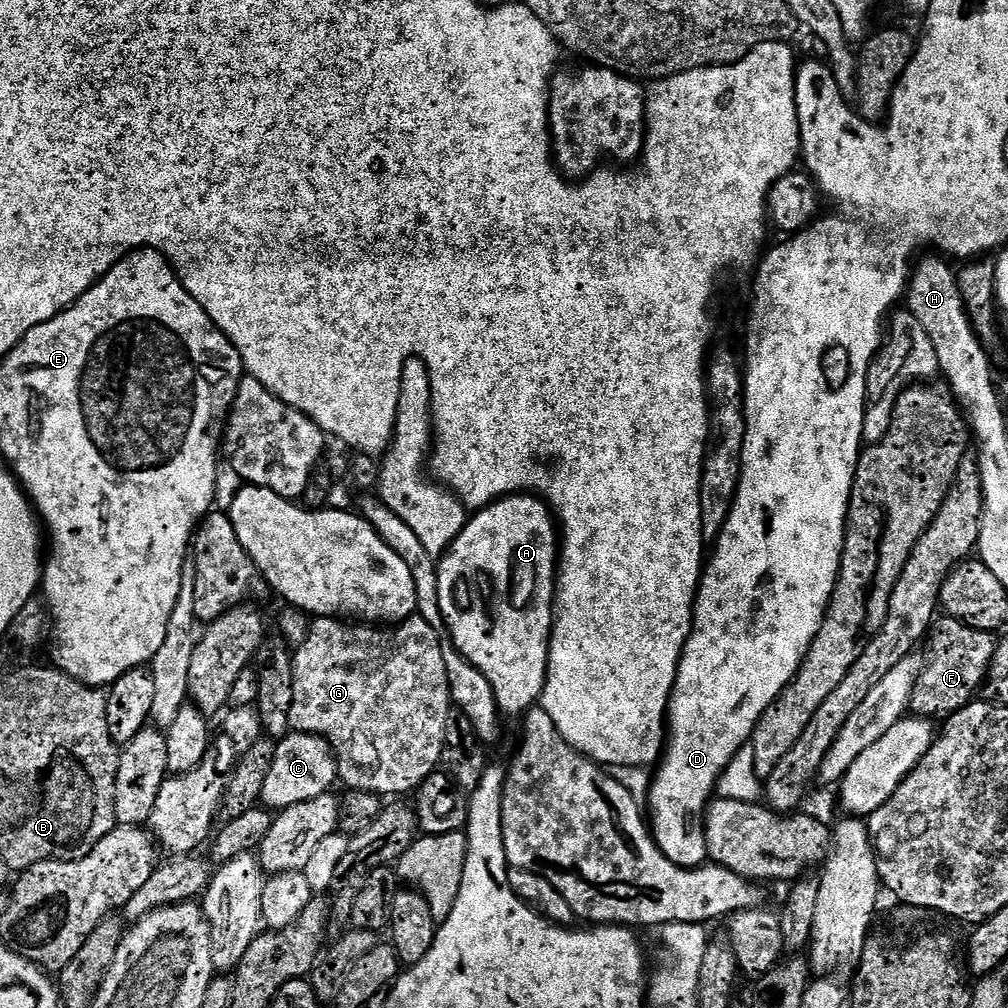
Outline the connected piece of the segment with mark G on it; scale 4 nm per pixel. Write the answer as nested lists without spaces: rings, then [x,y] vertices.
[[[413,614],[408,617],[407,620],[401,620],[395,626],[365,626],[360,622],[345,622],[340,618],[325,619],[316,618],[311,621],[308,629],[308,637],[302,643],[300,648],[295,649],[292,657],[292,677],[294,678],[294,702],[290,706],[290,714],[288,715],[288,726],[292,732],[304,732],[308,736],[321,736],[323,740],[326,740],[333,750],[333,753],[341,765],[352,764],[352,768],[356,771],[356,782],[354,782],[357,789],[364,789],[367,792],[372,792],[374,795],[381,798],[404,798],[409,794],[415,793],[419,789],[420,785],[427,780],[431,772],[437,771],[440,764],[440,755],[444,749],[444,735],[446,734],[446,718],[450,714],[450,710],[454,707],[452,702],[452,695],[450,694],[450,686],[448,685],[448,679],[446,678],[446,661],[442,659],[442,646],[440,645],[442,636],[441,633],[434,630],[434,626],[430,626],[430,622],[426,622],[418,614]]]

